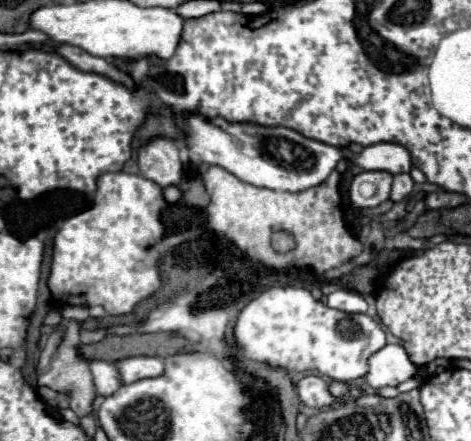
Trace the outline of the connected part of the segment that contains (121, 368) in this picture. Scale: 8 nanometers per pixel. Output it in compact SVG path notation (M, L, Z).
M131 356L131 358L121 358L113 364L119 372L121 384L131 384L135 380L163 374L163 360L157 356Z

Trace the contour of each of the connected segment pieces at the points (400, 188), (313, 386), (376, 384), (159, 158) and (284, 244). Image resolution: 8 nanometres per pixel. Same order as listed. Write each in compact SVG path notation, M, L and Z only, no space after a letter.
M409 174L393 176L393 188L391 188L391 200L393 202L403 200L411 190L413 190L413 180Z
M305 376L299 384L297 384L297 392L303 404L311 406L311 408L323 408L323 406L331 406L335 402L335 396L329 392L329 384L319 378L319 376Z
M387 344L371 360L367 362L367 384L371 388L381 388L381 386L397 386L417 372L417 366L409 360L401 344Z
M153 138L139 150L137 162L141 176L147 176L147 180L159 184L161 190L167 186L177 186L184 175L184 168L179 160L179 148L173 140Z
M275 232L275 234L273 234L273 248L275 248L277 252L287 252L287 250L291 250L293 246L295 246L295 242L293 242L291 234L287 234L287 232Z

